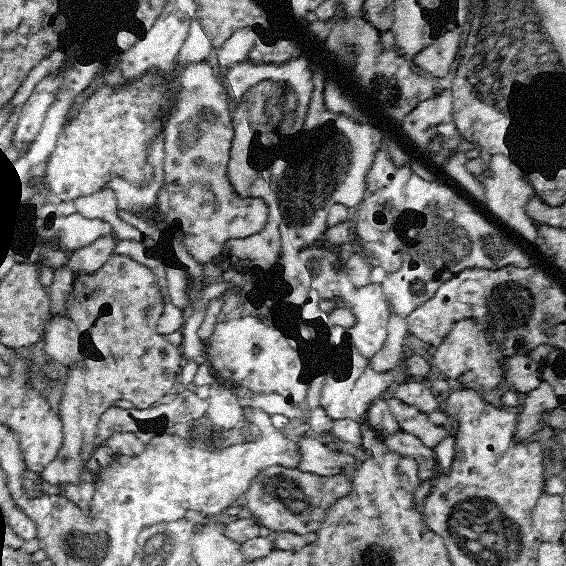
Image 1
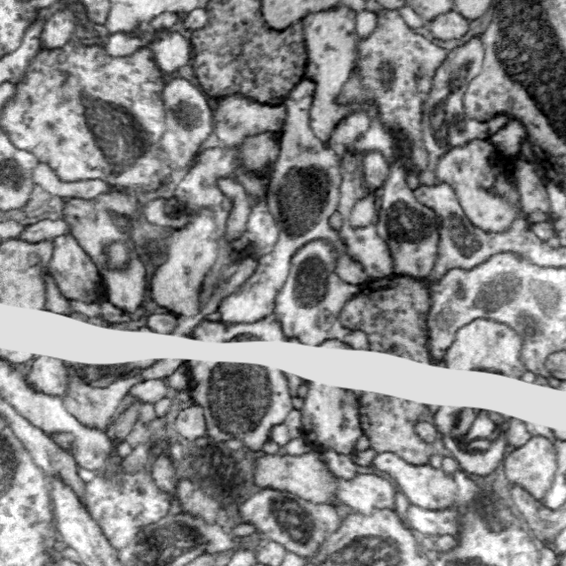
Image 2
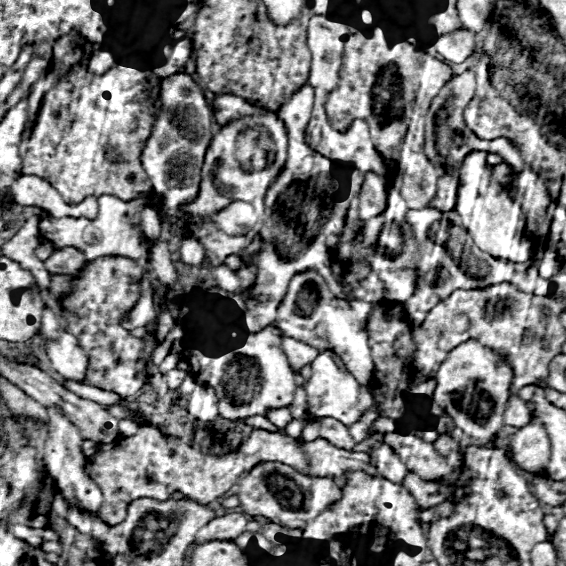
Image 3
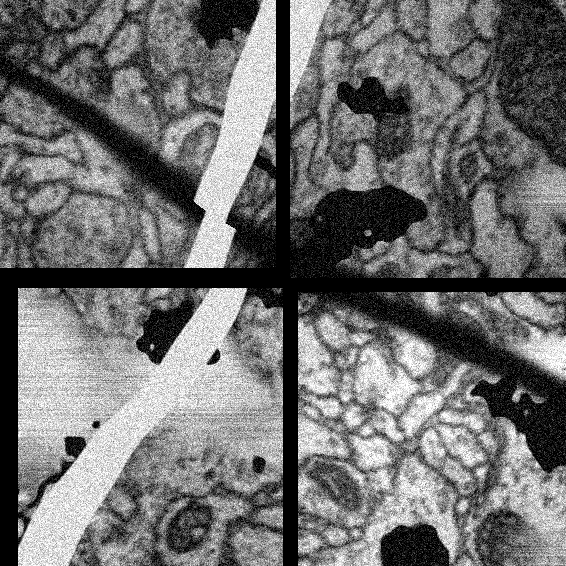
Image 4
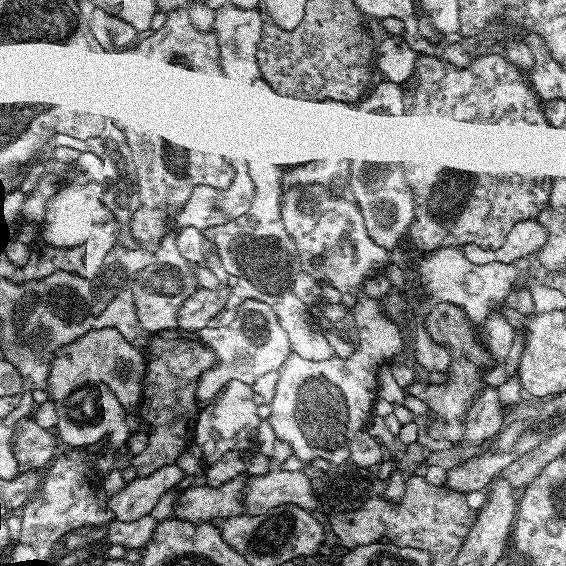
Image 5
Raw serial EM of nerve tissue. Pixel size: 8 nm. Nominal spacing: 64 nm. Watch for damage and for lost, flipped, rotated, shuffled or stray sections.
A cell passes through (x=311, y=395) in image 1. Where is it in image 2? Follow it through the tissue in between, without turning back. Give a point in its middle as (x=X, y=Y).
(x=293, y=421)

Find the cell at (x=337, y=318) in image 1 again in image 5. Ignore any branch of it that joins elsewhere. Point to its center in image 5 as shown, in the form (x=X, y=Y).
(x=265, y=387)

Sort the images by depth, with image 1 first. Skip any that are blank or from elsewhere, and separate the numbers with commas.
1, 4, 3, 5, 2

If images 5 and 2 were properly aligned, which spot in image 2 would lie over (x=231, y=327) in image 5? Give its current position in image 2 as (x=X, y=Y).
(x=335, y=281)

